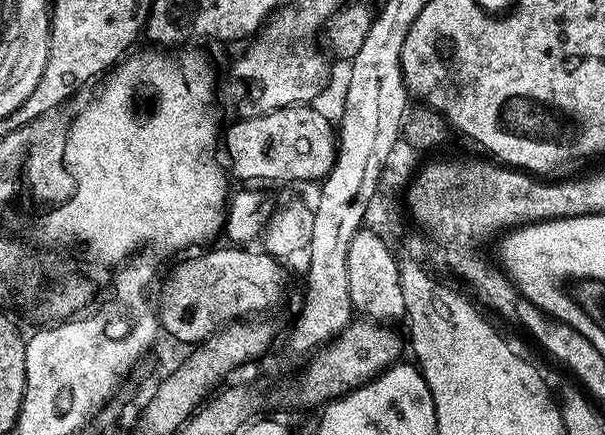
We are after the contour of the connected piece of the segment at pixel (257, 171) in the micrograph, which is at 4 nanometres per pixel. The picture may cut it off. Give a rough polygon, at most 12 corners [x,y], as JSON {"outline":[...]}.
{"outline":[[314,104],[234,120],[228,170],[242,184],[314,182],[338,158]]}

